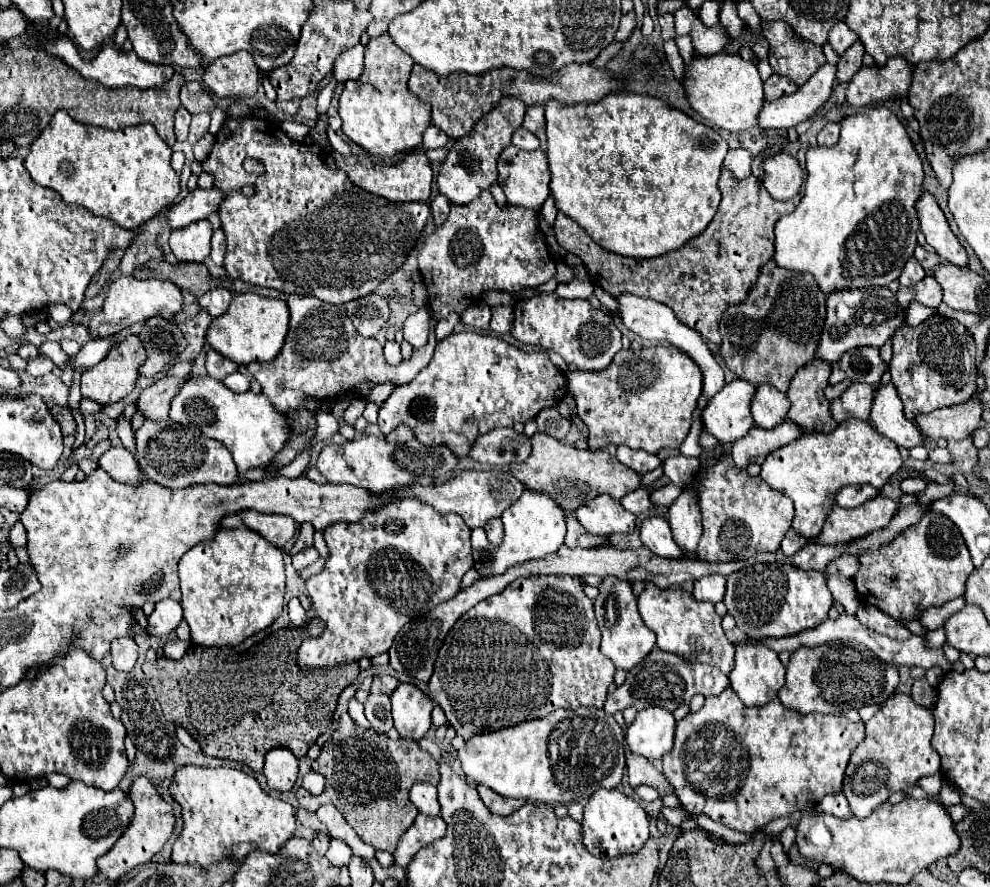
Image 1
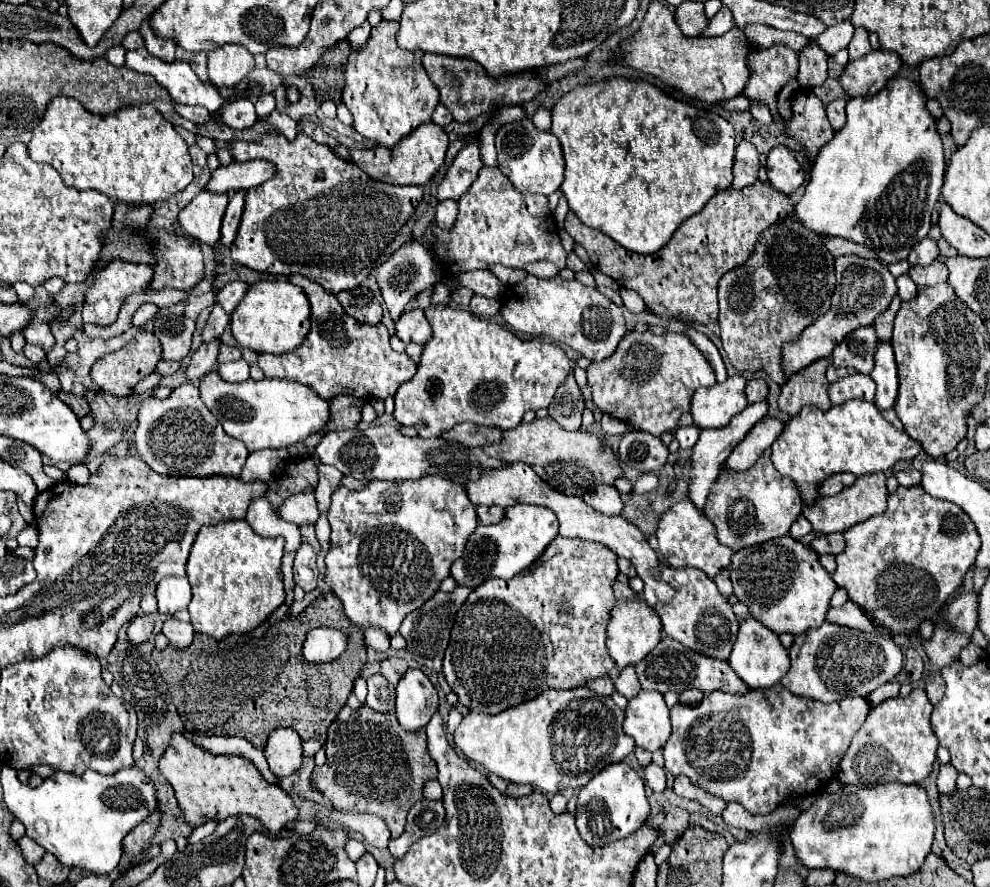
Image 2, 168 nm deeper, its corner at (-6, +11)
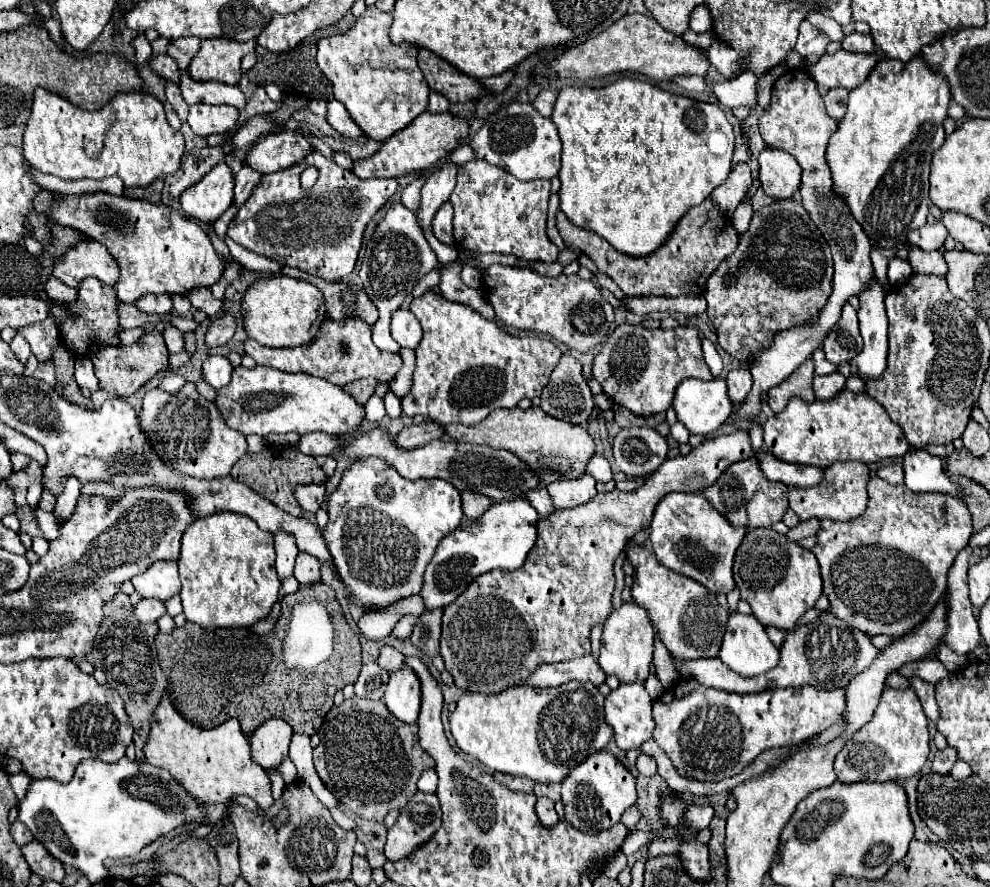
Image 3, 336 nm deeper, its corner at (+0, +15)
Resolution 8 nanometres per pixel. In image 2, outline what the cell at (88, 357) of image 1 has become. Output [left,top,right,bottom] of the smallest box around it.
[132,304,160,328]

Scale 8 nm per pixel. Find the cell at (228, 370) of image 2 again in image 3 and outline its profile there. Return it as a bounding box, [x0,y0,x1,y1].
[202,356,232,388]

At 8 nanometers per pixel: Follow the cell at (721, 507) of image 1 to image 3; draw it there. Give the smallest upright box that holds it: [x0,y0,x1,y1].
[704,458,788,528]

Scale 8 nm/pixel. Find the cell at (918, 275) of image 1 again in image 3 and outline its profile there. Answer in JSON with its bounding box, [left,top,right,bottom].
[908,222,948,250]

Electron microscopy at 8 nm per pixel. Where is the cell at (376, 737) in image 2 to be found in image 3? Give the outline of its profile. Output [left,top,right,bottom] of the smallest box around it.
[314,696,434,822]

